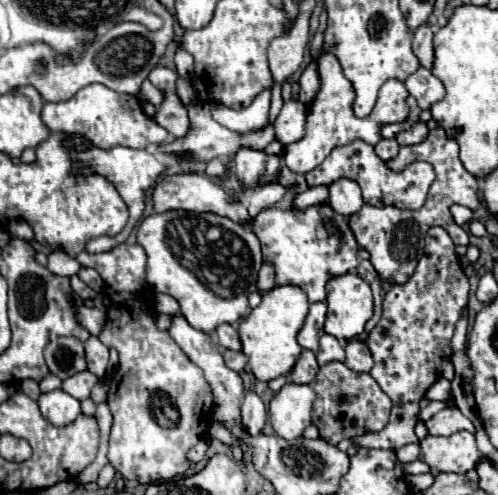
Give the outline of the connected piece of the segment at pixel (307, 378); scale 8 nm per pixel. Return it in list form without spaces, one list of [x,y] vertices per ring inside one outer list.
[[[303,350],[297,364],[289,372],[289,378],[293,384],[309,384],[315,380],[317,370],[319,370],[319,366],[315,360],[315,354],[311,350]]]

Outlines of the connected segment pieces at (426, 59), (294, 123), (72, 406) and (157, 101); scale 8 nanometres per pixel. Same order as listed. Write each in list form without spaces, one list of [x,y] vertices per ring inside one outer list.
[[[423,24],[415,30],[413,52],[419,58],[421,66],[425,66],[425,68],[433,66],[433,30],[427,24]]]
[[[285,102],[281,114],[275,120],[275,134],[283,148],[293,142],[305,138],[305,124],[307,124],[307,106],[303,102]]]
[[[61,388],[51,390],[51,392],[43,392],[37,402],[39,402],[41,414],[55,426],[71,424],[71,420],[75,420],[81,414],[79,400],[73,398],[71,394],[63,392]]]
[[[145,80],[143,82],[143,98],[147,100],[147,102],[151,102],[155,108],[159,108],[161,104],[163,104],[163,100],[165,100],[165,92],[161,92],[159,88],[155,88],[149,80]]]

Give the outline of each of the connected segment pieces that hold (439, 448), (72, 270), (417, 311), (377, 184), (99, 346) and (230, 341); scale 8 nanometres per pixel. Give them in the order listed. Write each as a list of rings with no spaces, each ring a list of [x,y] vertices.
[[[455,432],[447,438],[425,436],[421,442],[419,460],[423,460],[433,472],[457,472],[465,474],[481,462],[475,436],[471,432]]]
[[[55,248],[47,256],[47,268],[59,276],[73,276],[81,270],[81,264],[75,256],[67,254],[63,248]]]
[[[431,228],[425,242],[425,256],[419,260],[415,274],[405,284],[395,284],[387,292],[383,316],[367,338],[367,346],[375,360],[369,374],[393,400],[393,408],[387,428],[353,440],[363,448],[399,450],[409,442],[419,442],[415,434],[415,426],[419,424],[419,402],[437,382],[443,366],[451,358],[455,324],[463,316],[463,308],[469,300],[469,280],[459,264],[449,234],[443,228]]]
[[[353,140],[351,144],[337,146],[327,156],[327,160],[323,164],[313,168],[305,176],[307,176],[309,186],[321,186],[321,184],[329,186],[329,184],[333,184],[333,180],[349,178],[361,186],[365,204],[371,204],[377,208],[395,206],[399,210],[419,210],[427,200],[427,192],[435,180],[435,170],[427,162],[415,162],[415,164],[407,166],[403,172],[393,172],[383,160],[379,160],[379,156],[375,156],[371,144],[365,144],[361,140]]]
[[[89,336],[89,340],[85,342],[85,352],[87,352],[87,370],[91,370],[97,378],[103,378],[109,364],[109,348],[97,336]]]
[[[221,324],[221,326],[215,330],[215,334],[217,334],[217,340],[219,340],[221,346],[225,346],[225,348],[229,348],[229,350],[235,350],[235,352],[241,352],[241,340],[239,340],[239,334],[237,334],[235,326],[231,326],[231,324]]]

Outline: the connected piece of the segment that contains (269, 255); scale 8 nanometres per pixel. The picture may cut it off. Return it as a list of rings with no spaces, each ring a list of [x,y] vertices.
[[[319,204],[305,212],[265,208],[253,220],[253,232],[255,226],[263,248],[263,260],[275,266],[275,282],[299,286],[311,304],[325,300],[325,286],[331,278],[343,276],[359,264],[355,236],[347,226],[345,216],[337,214],[329,204]]]

